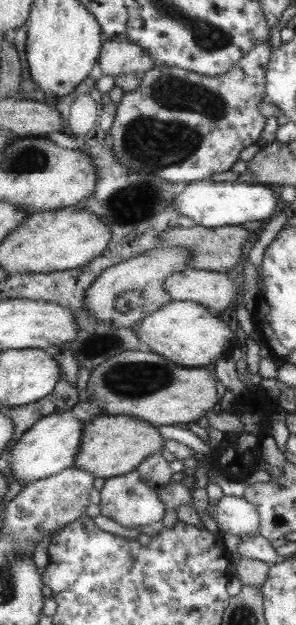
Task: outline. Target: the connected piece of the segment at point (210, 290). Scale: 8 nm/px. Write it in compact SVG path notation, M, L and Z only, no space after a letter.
M186 267L184 271L173 272L170 277L166 278L164 286L169 301L196 302L207 310L214 310L215 313L224 311L224 308L228 308L236 300L236 282L230 280L224 272L217 273Z

